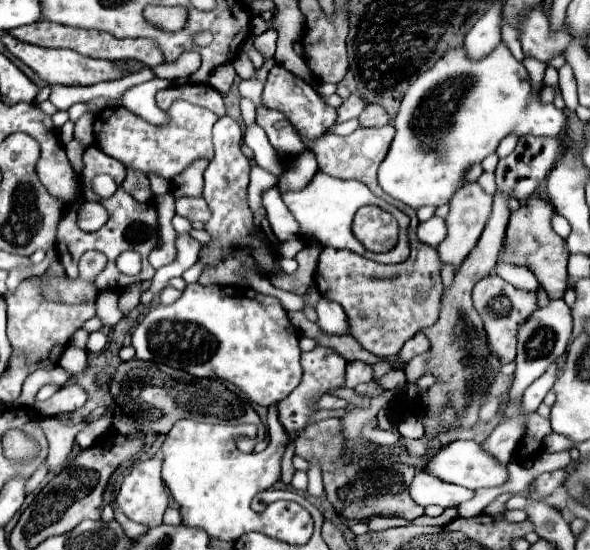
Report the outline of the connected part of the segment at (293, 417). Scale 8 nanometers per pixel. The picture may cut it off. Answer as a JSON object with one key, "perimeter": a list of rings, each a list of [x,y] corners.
{"perimeter":[[[316,345],[312,351],[302,353],[302,369],[304,369],[304,377],[300,381],[300,385],[286,397],[282,399],[282,403],[278,403],[278,415],[282,425],[286,427],[288,433],[300,431],[302,427],[308,425],[310,417],[316,411],[316,403],[324,393],[330,393],[332,389],[342,389],[344,387],[344,375],[346,375],[346,361],[330,347],[320,347]]]}

